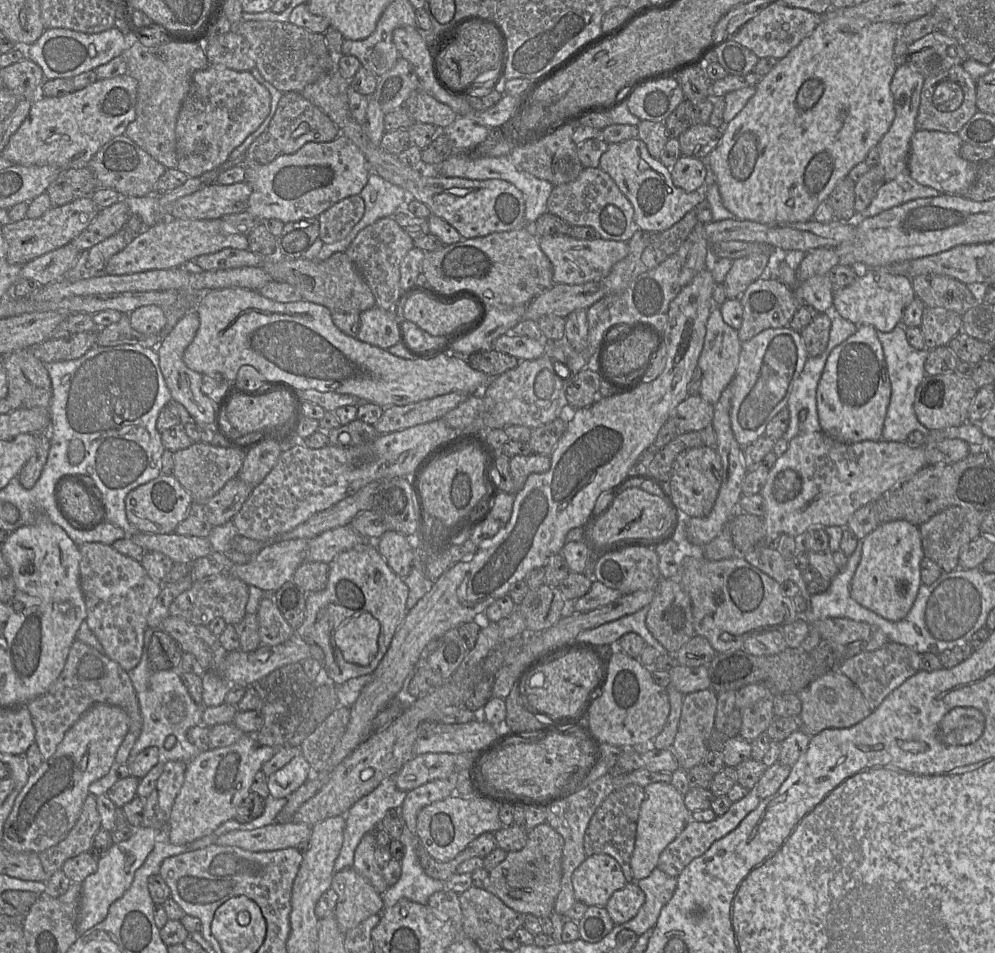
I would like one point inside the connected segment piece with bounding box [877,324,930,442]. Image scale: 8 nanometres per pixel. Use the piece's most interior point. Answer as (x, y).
(905, 364)

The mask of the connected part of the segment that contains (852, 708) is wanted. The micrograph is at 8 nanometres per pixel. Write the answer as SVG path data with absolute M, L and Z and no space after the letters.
M839 671L829 672L814 679L797 695L802 704L799 715L800 729L811 737L825 729L849 728L871 713L858 687Z

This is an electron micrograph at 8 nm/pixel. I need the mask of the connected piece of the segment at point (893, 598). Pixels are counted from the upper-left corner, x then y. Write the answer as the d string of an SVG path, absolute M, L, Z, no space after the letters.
M905 520L879 524L862 540L861 558L850 584L851 597L886 620L904 619L922 584L920 565L923 558L918 526Z

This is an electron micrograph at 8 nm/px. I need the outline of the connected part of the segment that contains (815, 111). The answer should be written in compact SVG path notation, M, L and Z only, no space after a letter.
M835 17L820 21L813 32L804 38L789 53L778 60L769 73L759 78L755 94L743 109L722 129L717 146L709 153L708 161L715 176L723 206L734 218L740 221L753 221L761 224L807 222L819 204L828 199L839 181L847 177L850 170L865 161L869 150L876 146L889 130L895 117L894 100L890 83L896 65L893 60L894 46L900 37L900 27L890 22L869 22L861 18Z

